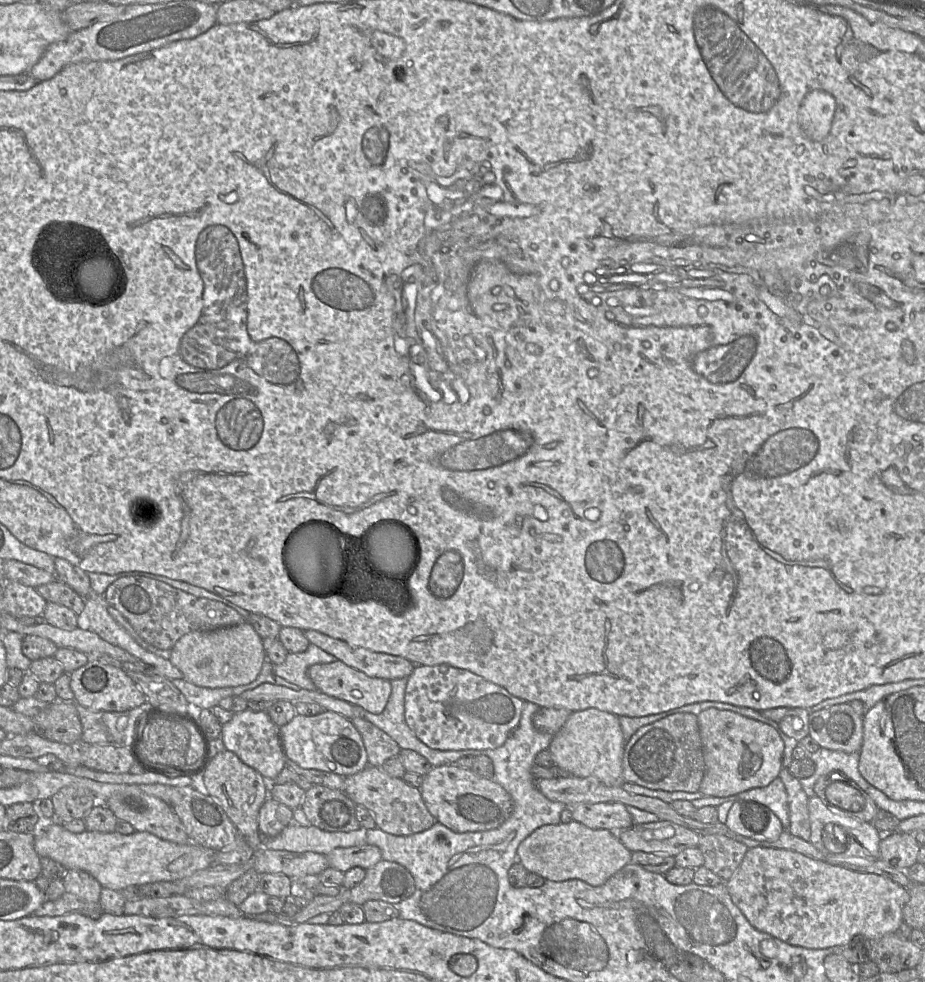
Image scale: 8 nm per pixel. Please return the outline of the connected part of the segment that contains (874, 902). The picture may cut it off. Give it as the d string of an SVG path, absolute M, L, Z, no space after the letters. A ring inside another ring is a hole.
M760 846L749 848L734 874L723 882L733 903L754 928L790 945L809 949L845 946L855 936L876 940L895 933L904 922L902 911L909 900L906 888L882 875L854 871L787 849Z

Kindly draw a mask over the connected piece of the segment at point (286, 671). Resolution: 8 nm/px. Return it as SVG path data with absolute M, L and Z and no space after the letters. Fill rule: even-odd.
M310 643L304 652L288 653L283 663L273 666L273 673L301 689L315 691L316 687L307 674L308 668L313 664L335 660L337 659L333 655Z

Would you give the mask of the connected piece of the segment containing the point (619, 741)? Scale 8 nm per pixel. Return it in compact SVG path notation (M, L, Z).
M597 708L572 712L553 736L548 750L554 764L570 776L595 777L607 786L620 785L622 782L624 736L615 714Z

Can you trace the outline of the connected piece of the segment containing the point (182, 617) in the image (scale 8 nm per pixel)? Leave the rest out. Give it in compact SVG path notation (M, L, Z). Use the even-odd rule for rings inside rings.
M144 576L117 579L107 587L102 597L128 620L143 640L162 650L171 650L189 632L211 631L245 622L238 612L220 602L196 597Z

